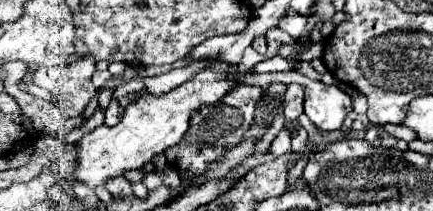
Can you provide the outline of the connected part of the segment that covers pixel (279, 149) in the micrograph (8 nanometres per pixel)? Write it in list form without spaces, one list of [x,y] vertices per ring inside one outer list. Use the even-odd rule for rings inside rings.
[[[282,129],[282,131],[278,133],[278,137],[274,139],[274,143],[272,143],[272,147],[270,147],[270,151],[272,151],[274,157],[280,157],[280,155],[284,155],[286,151],[290,151],[290,137],[292,137],[292,131],[288,131],[288,129]]]

